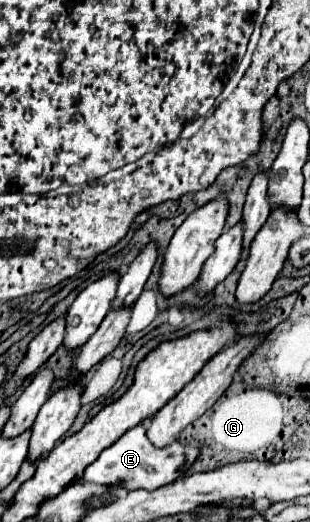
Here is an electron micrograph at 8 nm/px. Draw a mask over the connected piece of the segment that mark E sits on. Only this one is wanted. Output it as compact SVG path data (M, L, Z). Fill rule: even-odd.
M137 425L137 427L129 429L123 437L119 437L119 441L115 441L111 447L107 447L97 457L97 461L93 461L85 469L79 483L87 481L87 483L97 483L97 485L113 485L113 483L123 483L125 481L127 491L133 491L133 489L153 491L161 485L169 485L175 479L179 479L183 475L183 471L189 467L189 463L195 461L197 453L199 453L197 449L185 447L179 441L171 443L169 447L157 449L149 443L149 439L143 431L143 425Z

